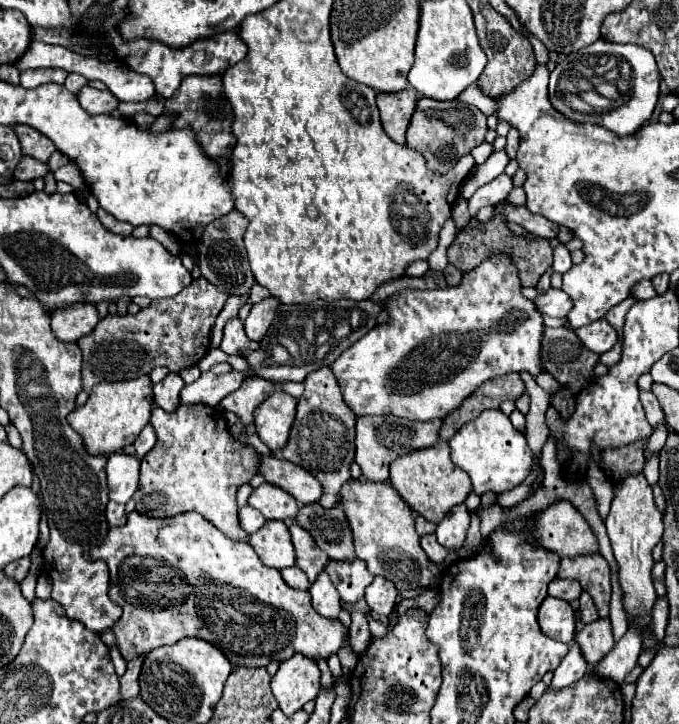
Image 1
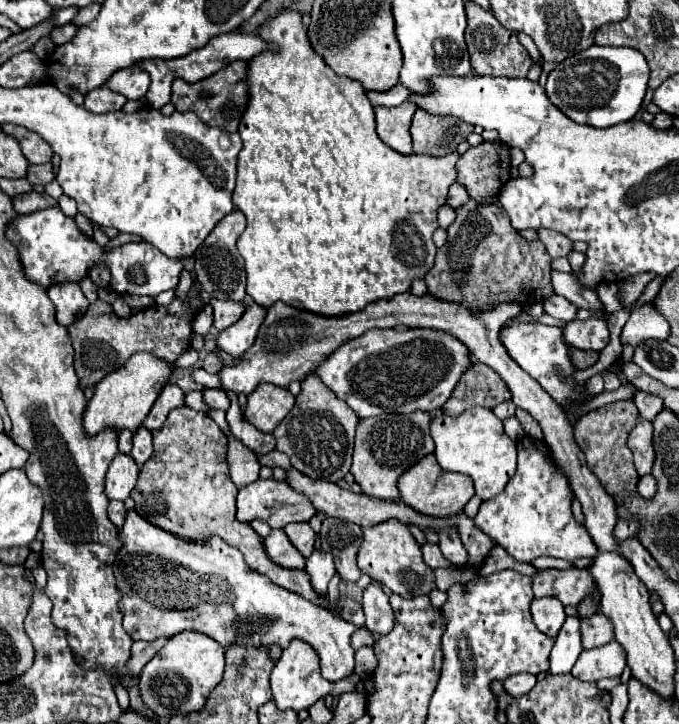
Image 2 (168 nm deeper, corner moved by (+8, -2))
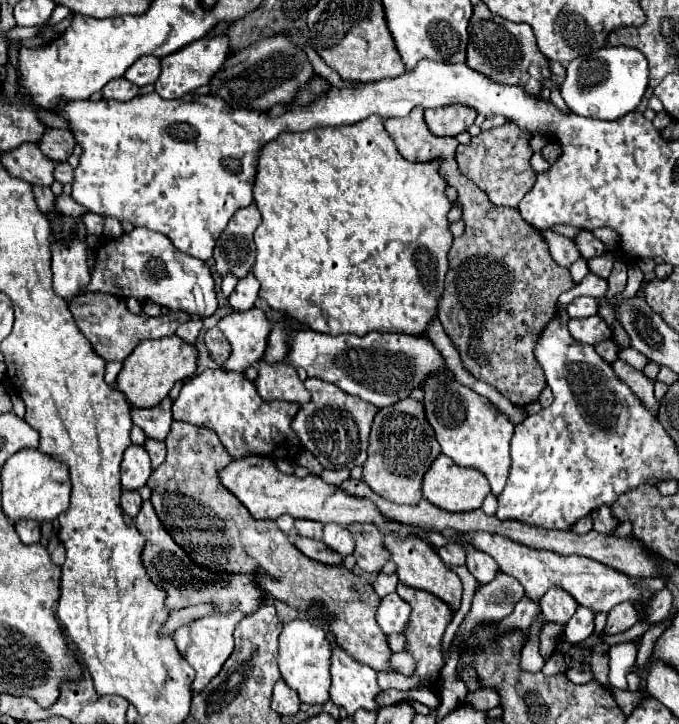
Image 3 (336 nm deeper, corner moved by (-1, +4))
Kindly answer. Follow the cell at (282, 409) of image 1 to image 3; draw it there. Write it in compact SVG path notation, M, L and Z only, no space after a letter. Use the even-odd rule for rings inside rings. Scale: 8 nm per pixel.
M259 361L257 373L259 377L255 379L255 387L263 401L293 401L299 405L309 403L309 391L293 367L285 363L267 365Z

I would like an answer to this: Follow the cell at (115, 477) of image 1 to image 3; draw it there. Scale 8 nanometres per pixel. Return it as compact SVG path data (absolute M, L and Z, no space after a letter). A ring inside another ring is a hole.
M139 445L127 447L121 461L121 485L123 489L139 489L151 475L151 459Z

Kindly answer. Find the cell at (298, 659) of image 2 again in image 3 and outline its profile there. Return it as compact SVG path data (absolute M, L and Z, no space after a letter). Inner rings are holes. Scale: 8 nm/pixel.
M295 619L283 627L279 637L279 671L287 687L297 691L303 703L315 705L331 699L329 665L331 665L331 643L327 633L317 623L311 623L307 619Z

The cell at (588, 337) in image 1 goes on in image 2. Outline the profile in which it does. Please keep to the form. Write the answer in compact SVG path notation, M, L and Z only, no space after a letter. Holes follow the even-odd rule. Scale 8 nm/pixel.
M590 317L586 321L570 321L564 327L564 341L576 349L602 351L608 345L608 325L600 317Z

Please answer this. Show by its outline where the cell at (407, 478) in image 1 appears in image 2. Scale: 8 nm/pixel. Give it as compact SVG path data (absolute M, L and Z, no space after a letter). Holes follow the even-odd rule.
M434 455L424 457L414 467L410 467L402 475L402 481L398 481L398 489L402 493L402 501L406 501L412 509L418 509L418 513L426 513L432 517L450 517L462 513L464 505L476 495L474 483L468 475L444 471Z

